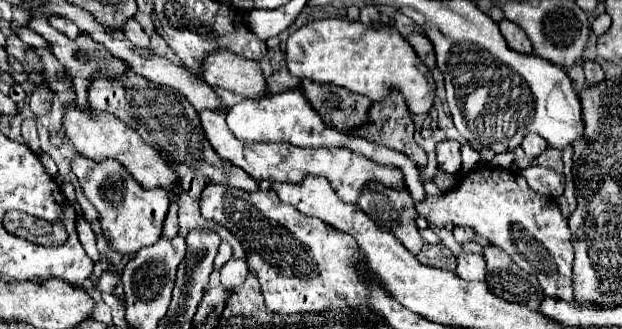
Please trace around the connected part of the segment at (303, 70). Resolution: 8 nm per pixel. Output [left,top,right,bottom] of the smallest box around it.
[285,17,435,113]

